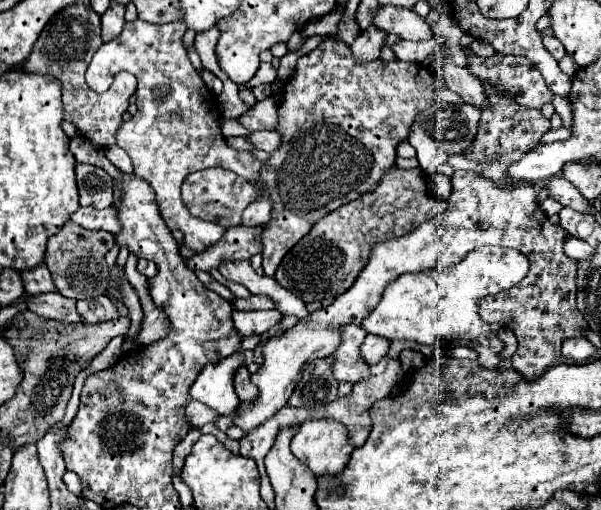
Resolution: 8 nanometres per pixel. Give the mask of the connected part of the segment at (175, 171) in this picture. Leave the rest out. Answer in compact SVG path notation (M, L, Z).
M143 20L127 22L121 36L103 44L87 68L87 84L97 92L107 91L116 73L131 72L137 78L137 114L117 130L117 144L129 154L134 174L145 178L155 192L155 202L163 222L171 230L183 232L183 244L193 252L203 252L223 236L223 228L201 218L193 218L181 202L181 182L197 170L221 166L245 180L257 180L261 160L251 152L237 152L225 144L221 134L221 112L215 94L205 86L193 68L181 42L185 26L181 22L149 24Z

